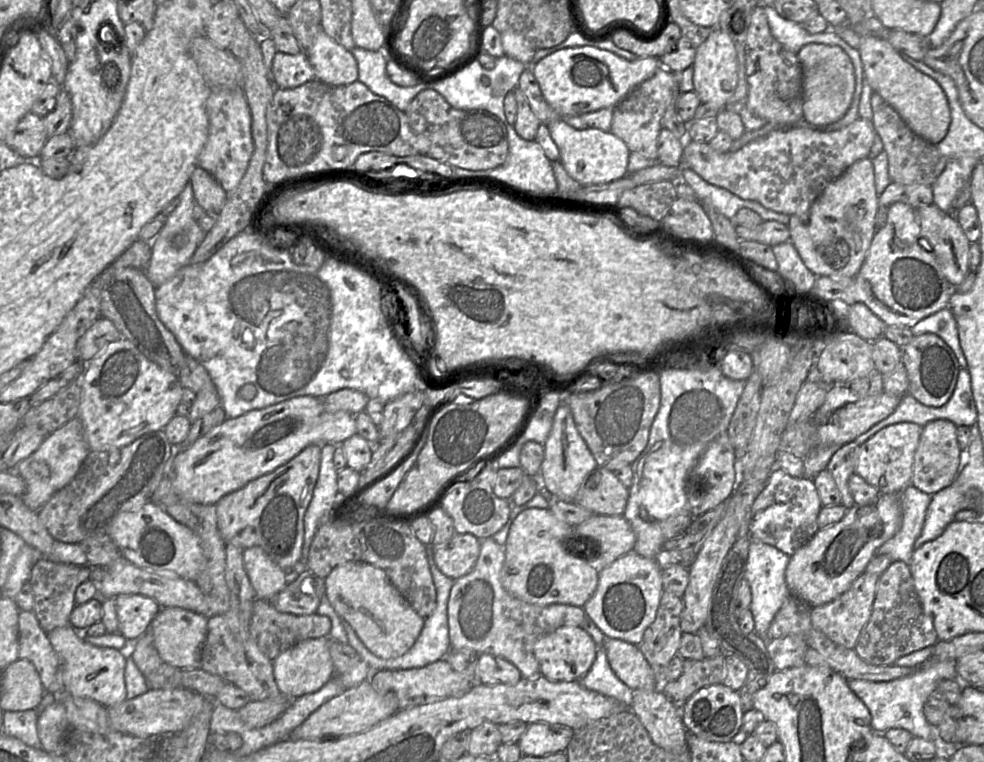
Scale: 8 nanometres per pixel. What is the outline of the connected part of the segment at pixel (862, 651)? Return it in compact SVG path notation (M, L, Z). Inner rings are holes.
M903 561L892 562L877 581L872 614L854 651L867 664L889 666L900 657L934 646L938 641L932 618L923 609L916 592L909 565Z

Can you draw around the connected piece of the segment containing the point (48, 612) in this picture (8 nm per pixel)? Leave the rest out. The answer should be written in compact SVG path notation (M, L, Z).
M42 558L33 566L29 584L34 593L33 611L46 633L70 624L70 615L75 606L75 592L77 587L90 579L90 565L76 565L71 563L54 562Z

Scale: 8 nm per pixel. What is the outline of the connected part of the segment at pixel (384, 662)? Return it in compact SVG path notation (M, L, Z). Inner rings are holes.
M428 543L425 545L426 545L426 554L430 566L430 571L432 574L433 583L436 588L437 603L434 611L425 618L423 629L421 630L421 633L418 636L417 640L415 641L414 645L406 653L396 658L390 658L390 659L380 658L375 654L373 654L364 645L364 643L359 639L359 637L355 633L352 626L347 621L344 620L341 621L348 638L348 644L352 646L359 653L362 660L367 662L367 664L371 668L371 671L373 672L381 669L408 669L408 668L425 666L432 662L445 658L451 649L450 639L449 639L447 605L448 605L451 588L455 580L444 575L437 567L434 560L434 547L432 543Z

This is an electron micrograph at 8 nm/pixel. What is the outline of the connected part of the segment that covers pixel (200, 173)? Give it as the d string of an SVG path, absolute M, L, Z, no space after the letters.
M196 167L190 182L196 203L205 212L219 212L227 200L227 192L219 182L205 169Z

